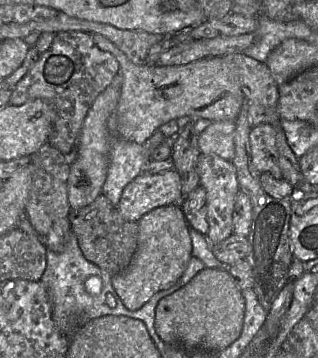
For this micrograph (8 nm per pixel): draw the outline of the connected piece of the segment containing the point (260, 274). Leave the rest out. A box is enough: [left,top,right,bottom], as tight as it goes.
[231,100,293,312]

